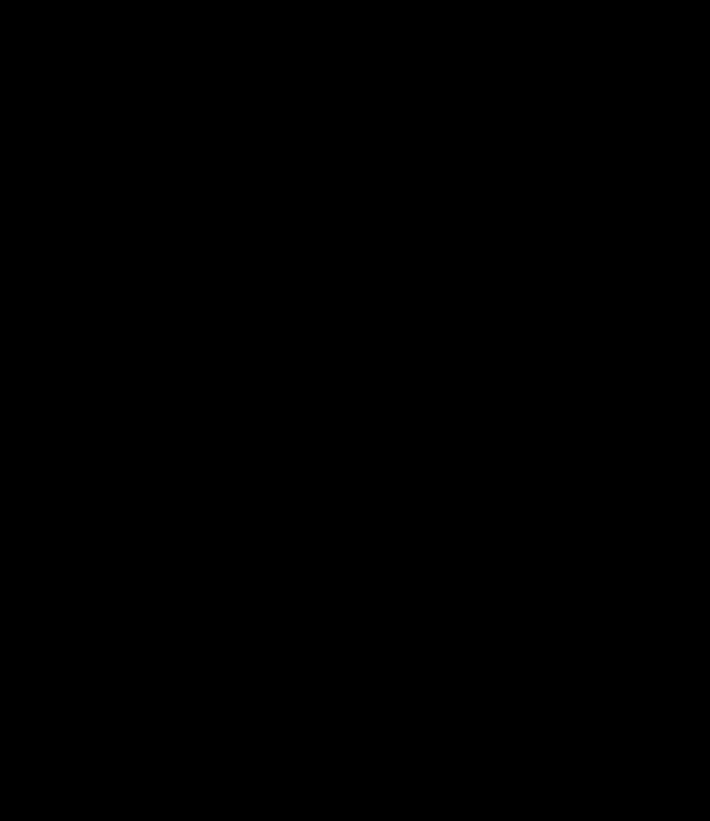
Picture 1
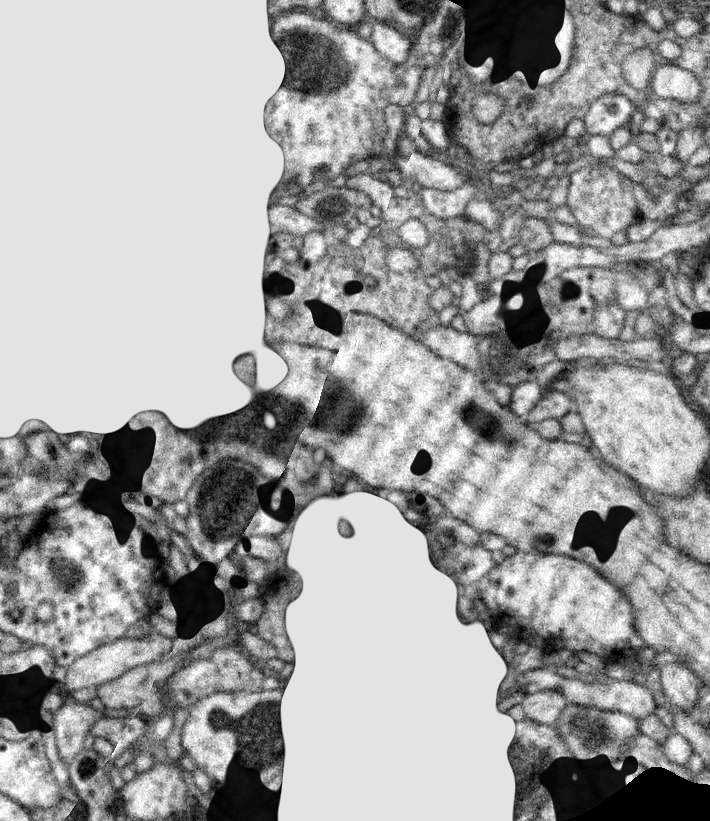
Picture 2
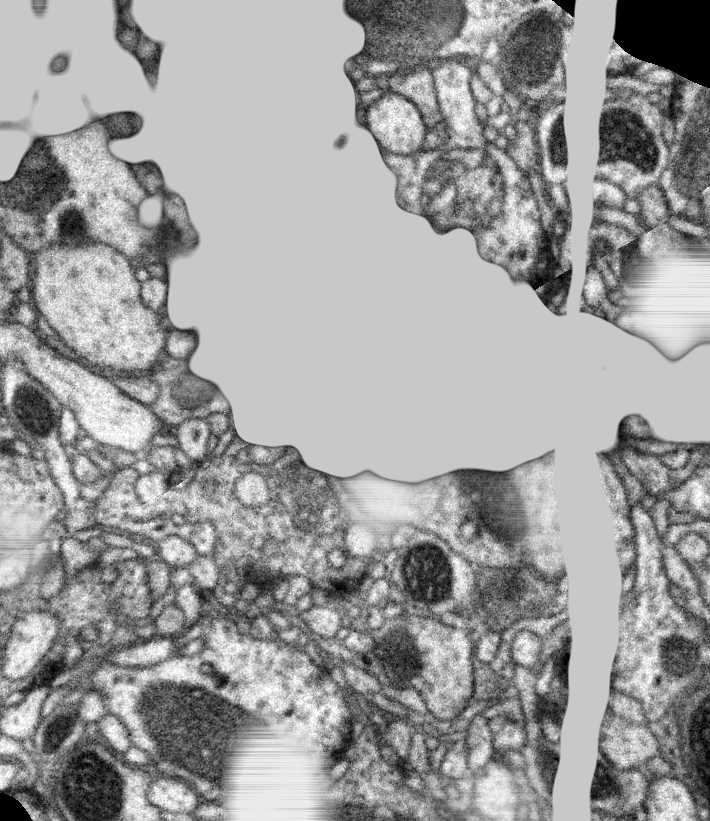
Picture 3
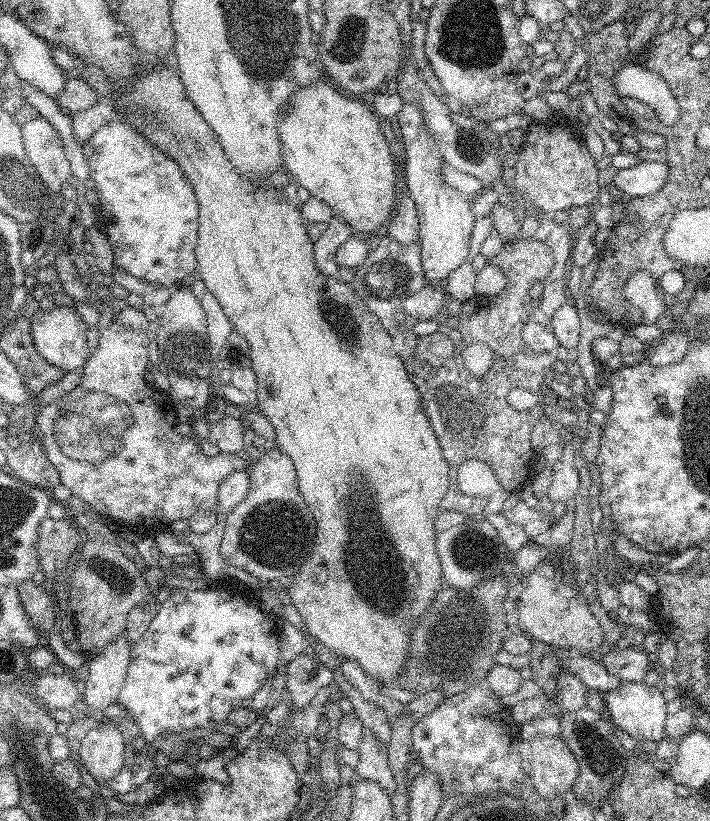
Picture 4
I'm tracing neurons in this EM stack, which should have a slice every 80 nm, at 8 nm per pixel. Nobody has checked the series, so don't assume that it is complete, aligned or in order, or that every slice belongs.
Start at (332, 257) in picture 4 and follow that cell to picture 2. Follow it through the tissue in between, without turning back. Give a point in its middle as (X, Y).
(555, 404)

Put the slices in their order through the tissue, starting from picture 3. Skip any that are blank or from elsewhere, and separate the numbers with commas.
3, 4, 2

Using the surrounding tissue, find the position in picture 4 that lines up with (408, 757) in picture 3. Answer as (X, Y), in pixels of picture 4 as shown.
(648, 618)

